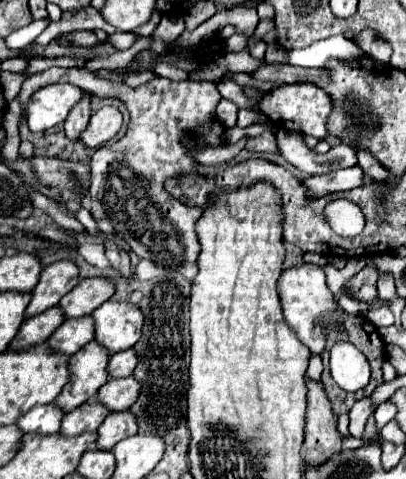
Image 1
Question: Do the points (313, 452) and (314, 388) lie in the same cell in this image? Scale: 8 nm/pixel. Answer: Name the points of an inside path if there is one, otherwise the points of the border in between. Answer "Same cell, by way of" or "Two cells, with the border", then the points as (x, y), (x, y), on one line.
Same cell, by way of (323, 449)

